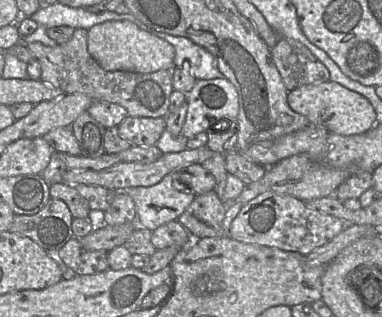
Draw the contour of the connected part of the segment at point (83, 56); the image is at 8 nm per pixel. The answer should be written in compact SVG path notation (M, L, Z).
M76 28L72 38L54 47L40 42L26 44L27 49L41 66L40 80L65 94L83 93L93 101L106 101L124 107L128 116L165 118L169 113L170 95L174 91L172 78L174 68L160 69L142 74L128 71L106 71L91 57L87 49L88 30Z

